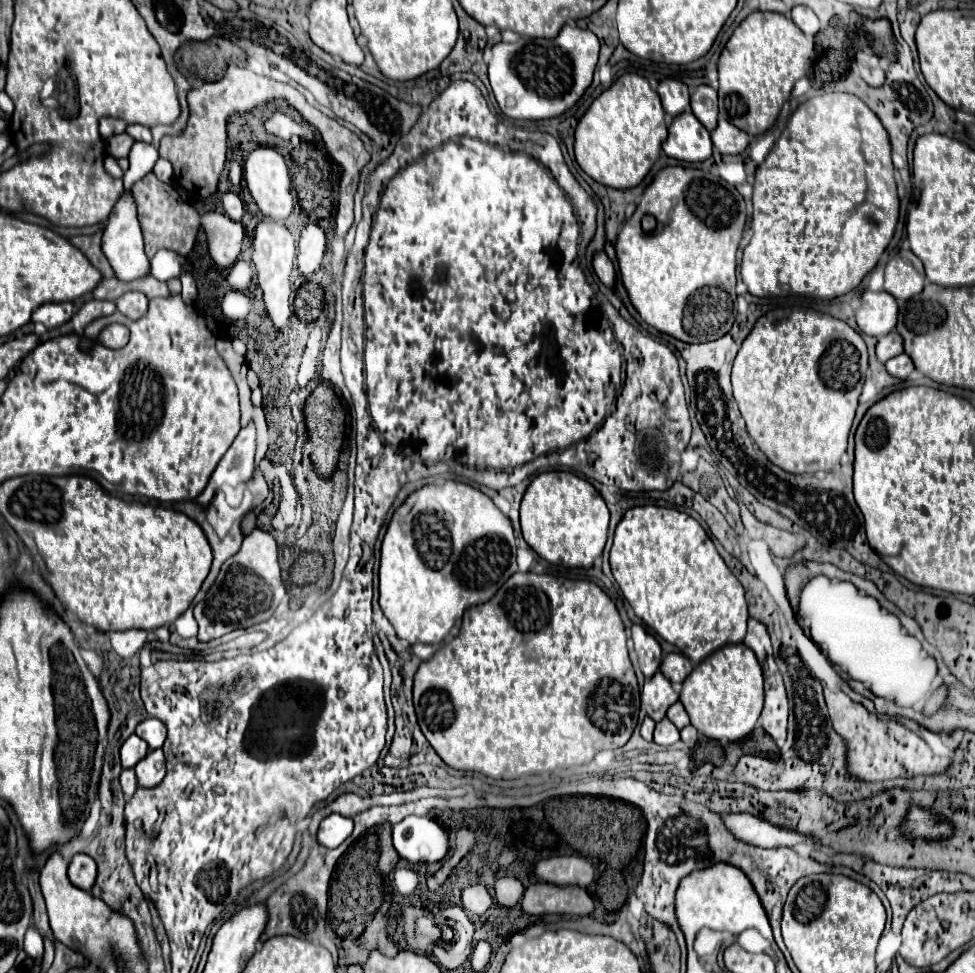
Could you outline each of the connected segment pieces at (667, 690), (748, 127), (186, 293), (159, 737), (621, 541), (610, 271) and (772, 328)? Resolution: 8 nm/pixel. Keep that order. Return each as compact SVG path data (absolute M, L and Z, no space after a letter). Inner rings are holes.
M656 673L642 687L642 705L646 707L646 711L654 721L664 719L666 709L676 701L678 701L678 695L674 693L670 681L662 673Z
M752 13L732 33L718 61L720 117L744 129L748 135L768 131L782 105L788 101L794 83L806 75L814 41L782 13Z
M182 273L180 275L180 281L182 281L182 297L186 303L192 303L196 299L196 283L194 283L194 277L192 273Z
M148 717L136 727L136 735L142 737L150 749L160 749L166 739L166 725L156 717Z
M654 505L628 509L614 532L610 565L626 601L632 605L634 613L644 621L644 625L656 631L664 641L676 645L694 663L700 663L728 643L742 643L748 621L744 587L726 567L702 525L684 511Z
M596 253L596 257L594 257L594 271L596 271L598 279L606 287L614 287L616 285L616 271L614 271L612 261L606 257L606 253Z
M774 309L762 315L744 339L732 367L734 399L760 451L774 465L794 475L830 471L848 449L848 435L864 383L862 367L868 367L866 343L844 321L812 309Z

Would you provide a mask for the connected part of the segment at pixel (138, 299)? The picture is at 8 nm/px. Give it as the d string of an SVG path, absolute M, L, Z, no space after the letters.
M130 291L130 293L124 293L118 301L116 301L116 307L120 313L124 313L126 317L130 319L140 319L146 315L148 311L148 297L140 291Z

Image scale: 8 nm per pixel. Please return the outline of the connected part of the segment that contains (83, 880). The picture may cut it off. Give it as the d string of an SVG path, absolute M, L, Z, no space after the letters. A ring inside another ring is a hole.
M78 853L72 857L72 861L68 865L68 877L78 889L90 891L92 881L96 879L96 863L92 861L92 857Z

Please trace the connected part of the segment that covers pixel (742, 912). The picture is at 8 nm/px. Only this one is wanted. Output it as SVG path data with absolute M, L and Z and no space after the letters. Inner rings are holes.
M718 865L714 869L690 873L688 877L684 877L680 889L676 891L676 913L680 927L686 935L688 947L694 943L696 933L704 927L714 931L726 931L732 935L738 935L744 929L754 927L768 941L774 943L768 917L764 913L764 907L760 905L760 899L756 899L752 883L744 877L744 873L740 873L740 869L734 869L730 865Z

